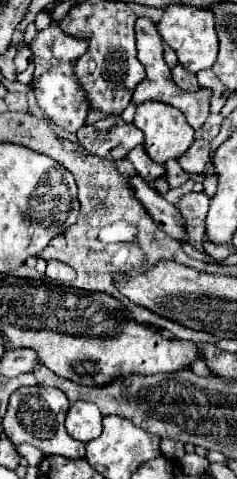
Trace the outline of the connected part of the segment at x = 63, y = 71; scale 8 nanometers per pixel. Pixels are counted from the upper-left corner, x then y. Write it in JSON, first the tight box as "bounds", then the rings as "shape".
{"bounds":[30,21,92,133],"shape":[[[54,21],[54,23],[50,23],[50,27],[36,33],[36,39],[32,41],[30,49],[34,53],[34,65],[36,65],[32,89],[34,89],[40,109],[60,129],[64,129],[68,133],[76,133],[80,127],[86,125],[86,117],[92,111],[88,93],[74,73],[78,57],[82,57],[88,49],[88,41],[86,39],[82,41],[80,37],[64,33],[60,29],[60,25]]]}

